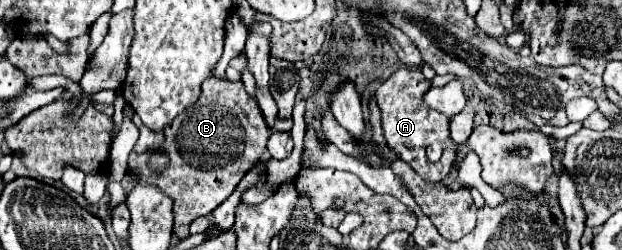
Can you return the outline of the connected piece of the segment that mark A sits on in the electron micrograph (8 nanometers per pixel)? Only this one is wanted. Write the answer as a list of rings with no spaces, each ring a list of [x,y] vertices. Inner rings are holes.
[[[400,68],[376,90],[376,100],[378,100],[378,106],[382,110],[382,126],[384,126],[384,138],[386,138],[388,146],[404,162],[408,162],[424,180],[440,182],[452,170],[456,148],[450,140],[450,130],[448,130],[450,120],[444,114],[438,114],[436,110],[426,108],[426,104],[422,100],[422,96],[426,94],[428,88],[430,88],[430,80],[426,80],[420,70]],[[432,142],[446,144],[444,156],[438,160],[438,164],[432,164],[426,158],[426,146]]]

